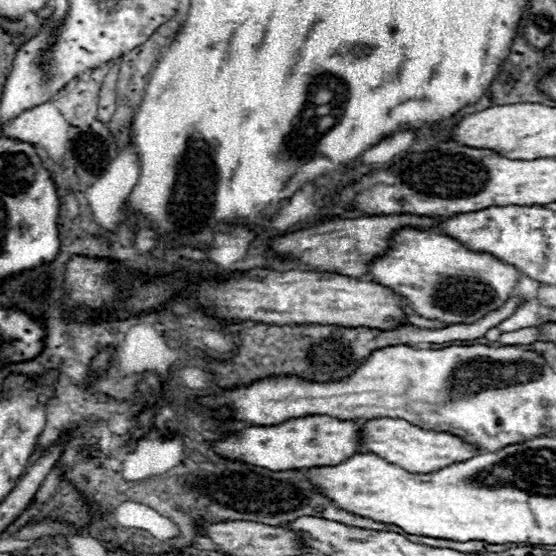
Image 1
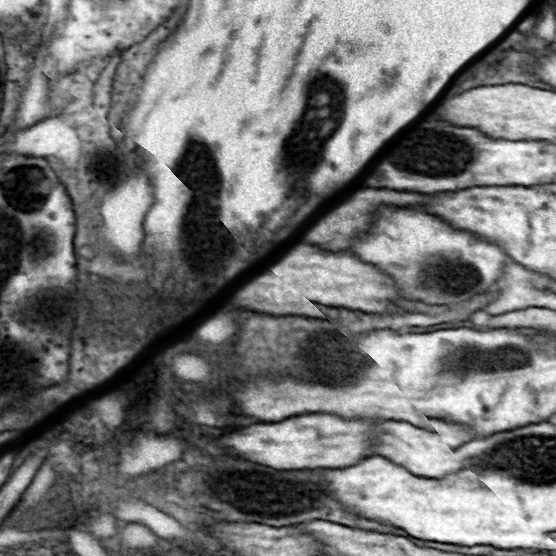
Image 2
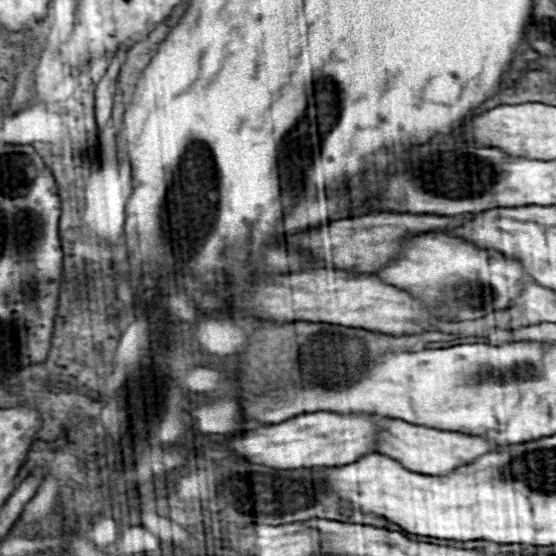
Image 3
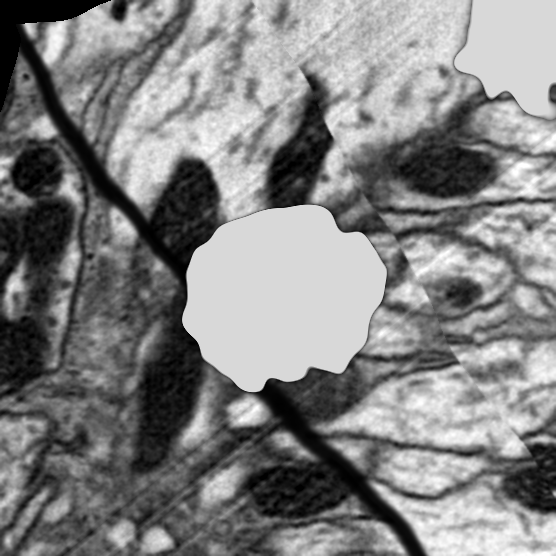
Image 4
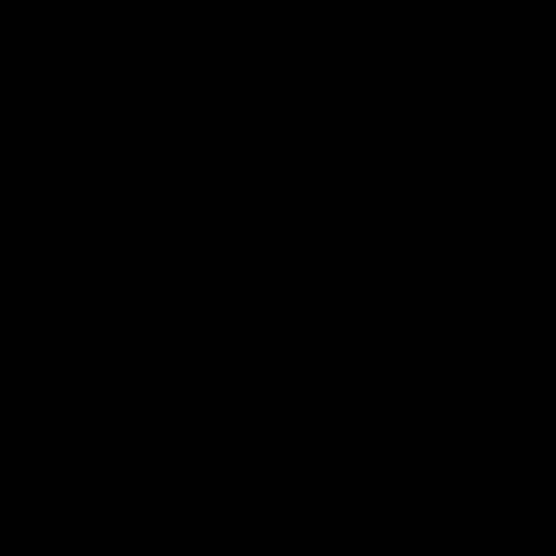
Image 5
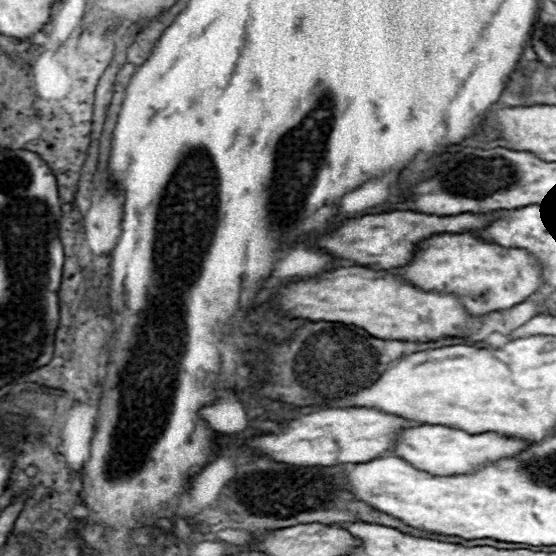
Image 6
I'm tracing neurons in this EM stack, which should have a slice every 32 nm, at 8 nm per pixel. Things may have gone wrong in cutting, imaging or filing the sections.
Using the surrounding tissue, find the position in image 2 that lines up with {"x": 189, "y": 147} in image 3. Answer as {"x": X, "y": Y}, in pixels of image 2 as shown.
{"x": 189, "y": 150}

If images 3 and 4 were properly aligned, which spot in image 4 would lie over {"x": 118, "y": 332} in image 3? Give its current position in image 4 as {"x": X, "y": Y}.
{"x": 137, "y": 333}

